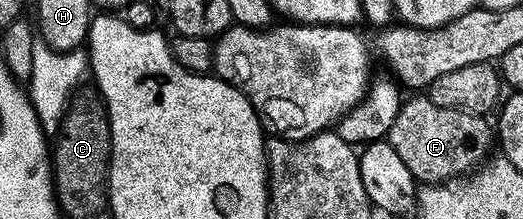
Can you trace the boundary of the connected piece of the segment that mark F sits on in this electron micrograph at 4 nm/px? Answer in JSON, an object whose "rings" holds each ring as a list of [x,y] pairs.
{"rings":[[[427,95],[411,97],[408,101],[406,98],[400,104],[397,119],[393,119],[393,127],[387,132],[386,140],[390,141],[393,151],[397,151],[397,155],[401,155],[401,163],[405,163],[405,167],[409,167],[416,182],[437,185],[466,174],[472,166],[479,167],[484,164],[485,158],[492,152],[492,150],[490,151],[491,145],[493,149],[493,125],[492,122],[490,125],[487,120],[486,116],[467,113],[463,109],[441,107],[437,103],[433,103],[430,96]]]}

